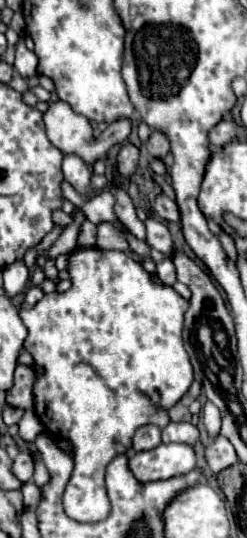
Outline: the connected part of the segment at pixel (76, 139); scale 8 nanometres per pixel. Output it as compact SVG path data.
M56 101L56 103L50 103L48 111L44 113L44 123L46 123L46 135L48 139L62 151L62 153L76 153L80 155L88 165L92 165L98 157L104 157L110 147L114 147L116 143L122 143L128 135L130 135L130 119L120 119L120 121L114 121L112 125L108 125L108 129L96 139L92 137L92 127L90 127L90 121L84 117L84 115L78 115L72 111L72 107L68 107L68 103L64 101Z

